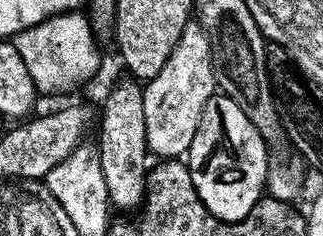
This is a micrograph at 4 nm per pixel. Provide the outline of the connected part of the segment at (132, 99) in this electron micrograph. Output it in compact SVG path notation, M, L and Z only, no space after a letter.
M127 81L114 87L104 102L98 149L102 160L102 176L106 176L109 203L115 209L117 206L120 210L135 211L144 200L144 186L148 183L150 169L150 151L146 140L146 112L142 109L144 92L139 81Z

